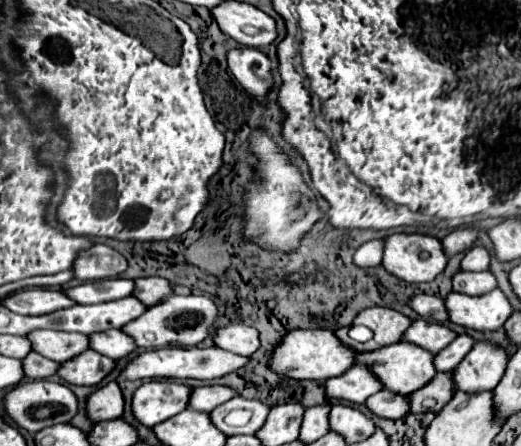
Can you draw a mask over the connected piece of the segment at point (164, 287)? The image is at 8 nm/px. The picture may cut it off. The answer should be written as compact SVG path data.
M139 278L135 282L137 282L137 294L133 296L145 302L147 306L155 306L173 294L173 286L165 278Z

